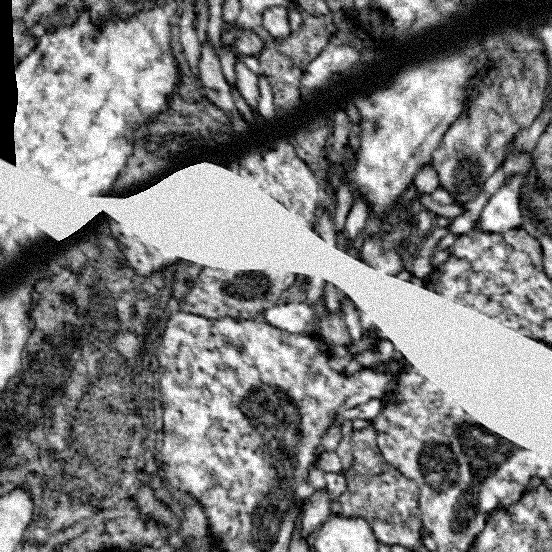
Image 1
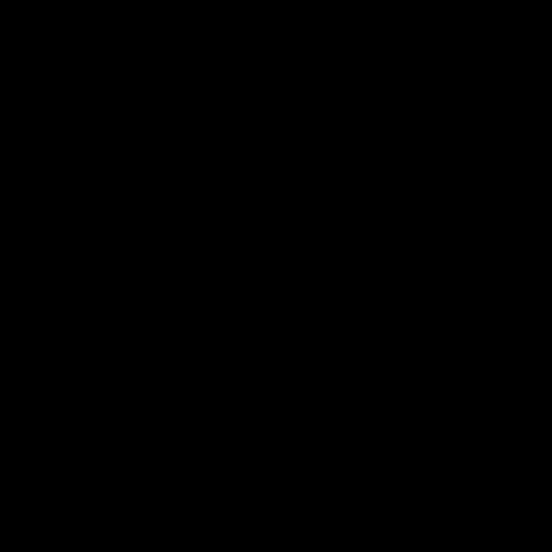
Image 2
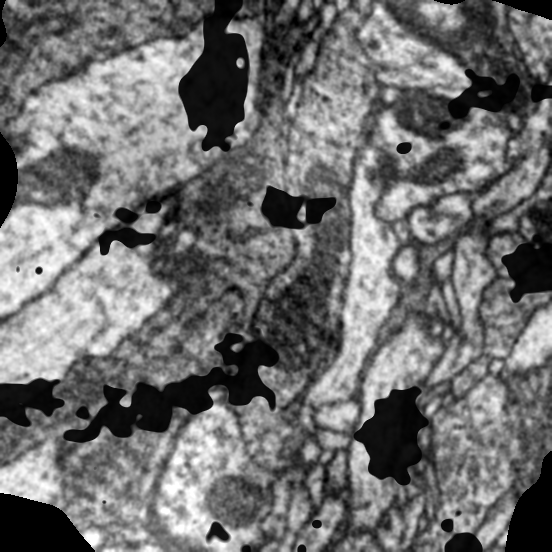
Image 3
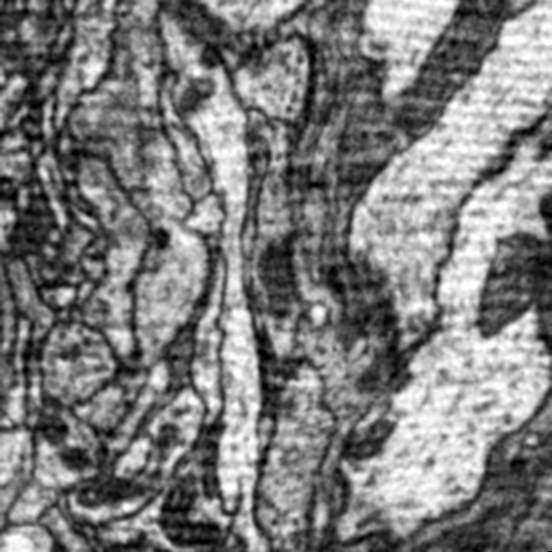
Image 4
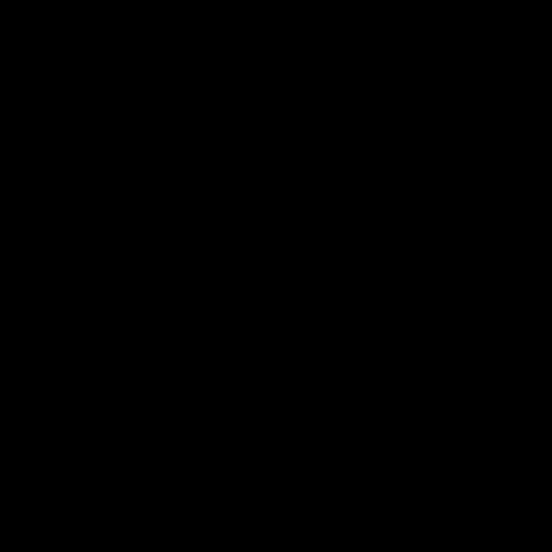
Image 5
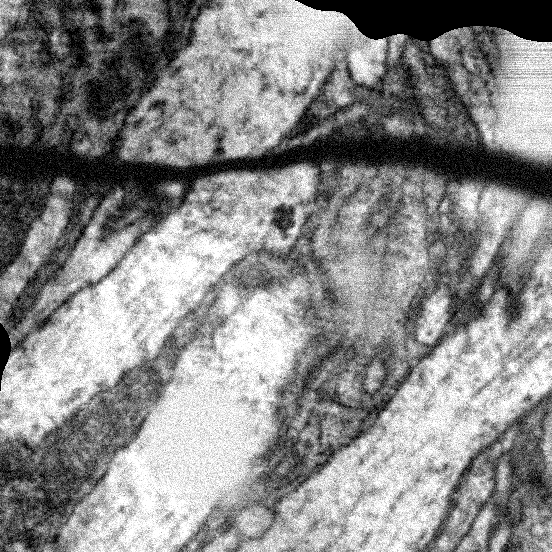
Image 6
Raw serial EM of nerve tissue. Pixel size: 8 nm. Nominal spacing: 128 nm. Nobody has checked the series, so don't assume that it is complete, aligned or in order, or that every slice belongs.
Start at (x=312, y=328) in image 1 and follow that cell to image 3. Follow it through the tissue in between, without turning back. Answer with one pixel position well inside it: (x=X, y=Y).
(x=342, y=417)

